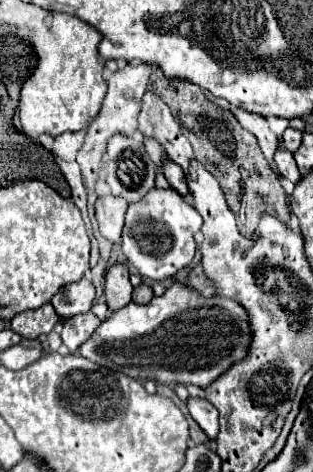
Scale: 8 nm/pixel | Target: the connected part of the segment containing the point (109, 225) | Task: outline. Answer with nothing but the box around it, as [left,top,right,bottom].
[95,195,129,244]

